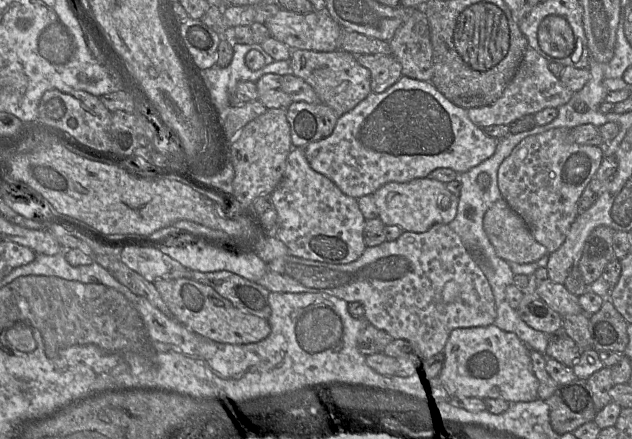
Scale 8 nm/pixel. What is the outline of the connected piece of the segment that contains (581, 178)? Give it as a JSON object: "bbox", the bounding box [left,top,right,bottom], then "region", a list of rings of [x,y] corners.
{"bbox":[498,128,604,253],"region":[[[554,128],[526,137],[513,149],[498,169],[498,187],[502,198],[524,220],[535,240],[545,246],[549,253],[556,251],[564,243],[578,215],[578,200],[604,158],[601,147],[578,145],[570,140],[570,130]]]}

